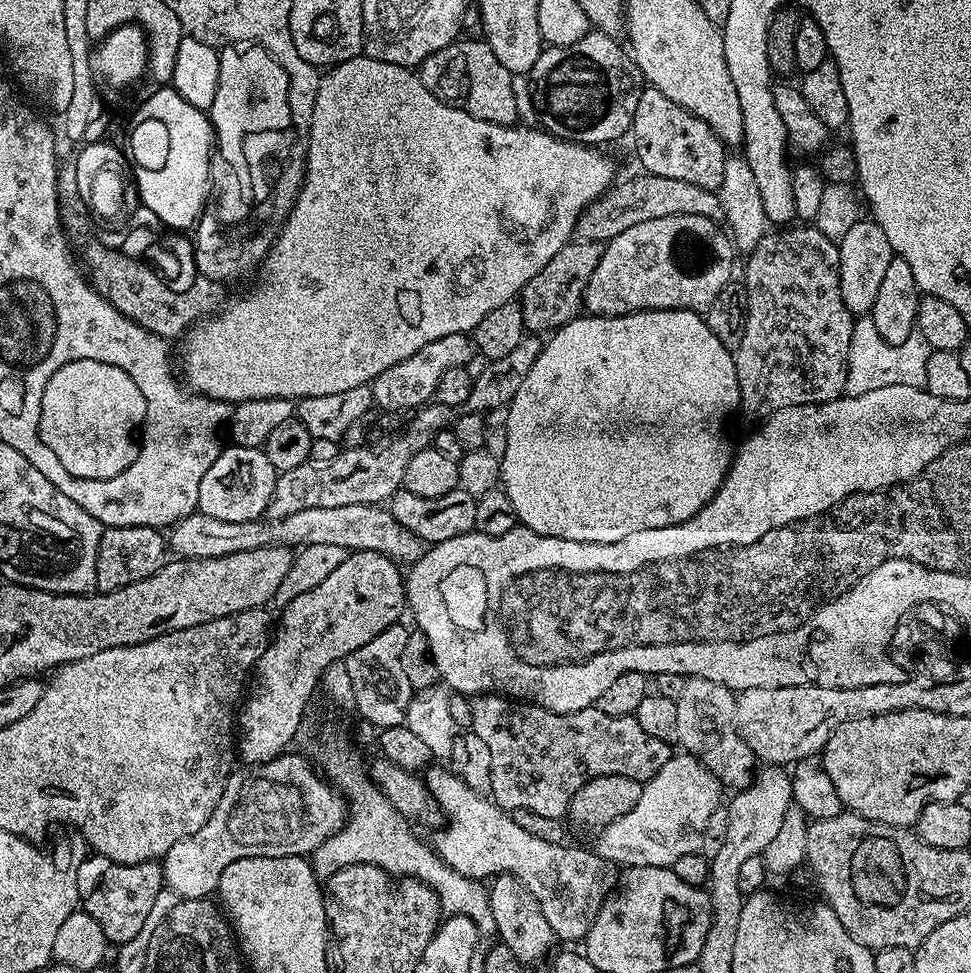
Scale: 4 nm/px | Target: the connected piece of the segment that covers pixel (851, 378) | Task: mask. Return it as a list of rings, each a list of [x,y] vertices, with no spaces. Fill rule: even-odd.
[[[861,315],[852,325],[845,393],[848,396],[857,396],[870,390],[878,390],[882,386],[923,385],[926,378],[926,358],[930,358],[931,353],[932,349],[929,348],[926,338],[922,338],[919,334],[913,334],[901,344],[886,342],[886,338],[878,334],[878,326],[874,326],[871,315]]]

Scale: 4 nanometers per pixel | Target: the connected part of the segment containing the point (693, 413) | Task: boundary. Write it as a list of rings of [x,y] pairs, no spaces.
[[[645,310],[642,312],[628,312],[625,316],[593,316],[591,314],[581,314],[568,324],[561,324],[547,337],[543,343],[543,348],[534,366],[530,367],[530,372],[523,379],[522,386],[513,398],[506,405],[508,410],[508,421],[506,422],[506,454],[500,457],[500,482],[502,490],[510,498],[516,511],[516,519],[523,527],[534,530],[543,536],[553,536],[554,538],[566,538],[570,542],[598,542],[599,544],[609,544],[618,542],[618,538],[626,538],[626,534],[634,534],[638,530],[654,530],[662,526],[674,526],[678,522],[686,522],[714,498],[714,494],[724,485],[724,480],[728,476],[728,468],[732,465],[734,455],[734,444],[728,441],[728,432],[724,429],[724,423],[728,420],[728,415],[734,413],[740,406],[740,387],[738,386],[738,374],[736,373],[735,355],[718,338],[714,338],[714,330],[710,330],[707,319],[701,313],[690,310]]]

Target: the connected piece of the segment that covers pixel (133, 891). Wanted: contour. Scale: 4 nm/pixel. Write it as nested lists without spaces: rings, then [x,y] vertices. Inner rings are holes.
[[[155,860],[138,862],[137,864],[112,864],[104,872],[104,877],[96,884],[96,889],[92,893],[85,895],[82,900],[83,911],[90,914],[90,918],[98,921],[98,926],[102,926],[102,934],[106,934],[109,945],[119,946],[130,942],[130,938],[136,937],[138,930],[145,925],[145,919],[150,909],[153,908],[158,892],[166,888],[164,883],[163,867]]]

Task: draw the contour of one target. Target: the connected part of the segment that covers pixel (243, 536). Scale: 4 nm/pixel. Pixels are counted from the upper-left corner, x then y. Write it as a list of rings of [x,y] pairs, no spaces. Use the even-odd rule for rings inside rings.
[[[358,504],[299,510],[298,514],[277,520],[261,518],[250,522],[221,522],[202,511],[190,513],[173,524],[166,536],[177,557],[189,560],[222,558],[242,550],[258,550],[279,546],[299,550],[310,546],[342,546],[351,552],[380,552],[404,566],[411,566],[424,555],[426,548],[406,526],[393,518],[391,511],[380,504]]]

